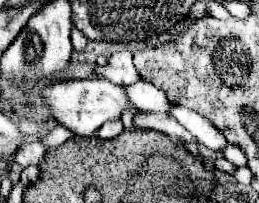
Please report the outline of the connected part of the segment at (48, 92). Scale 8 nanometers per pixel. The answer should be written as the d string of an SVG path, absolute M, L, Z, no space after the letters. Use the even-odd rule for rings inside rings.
M84 79L84 81L56 81L54 85L46 87L44 91L46 103L52 107L52 115L60 125L66 125L76 135L90 137L94 135L102 123L106 121L120 121L126 109L136 111L126 97L126 91L110 81L104 79Z

